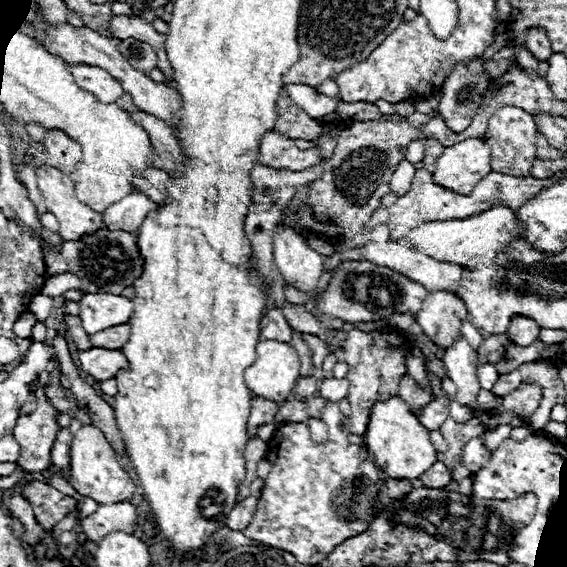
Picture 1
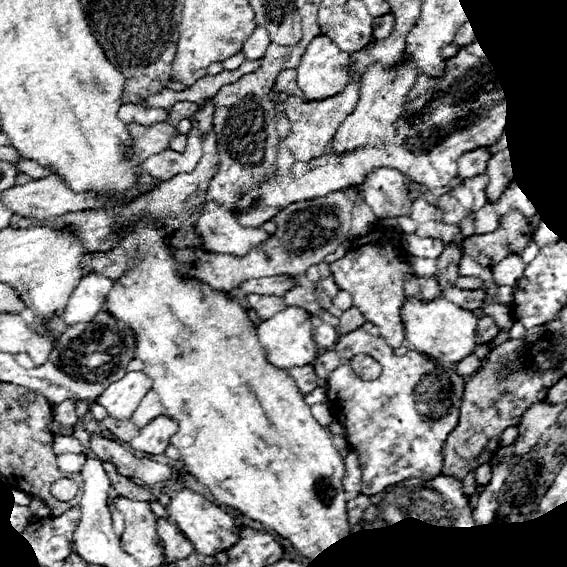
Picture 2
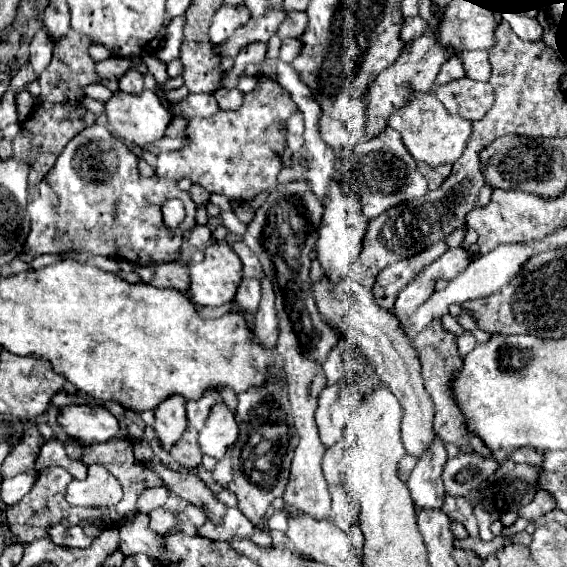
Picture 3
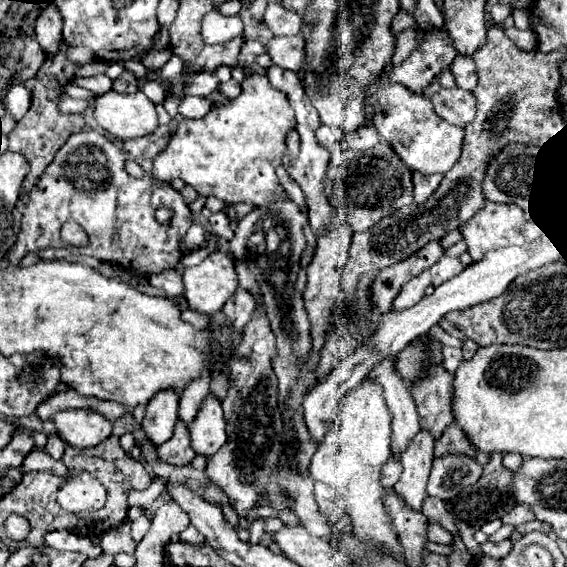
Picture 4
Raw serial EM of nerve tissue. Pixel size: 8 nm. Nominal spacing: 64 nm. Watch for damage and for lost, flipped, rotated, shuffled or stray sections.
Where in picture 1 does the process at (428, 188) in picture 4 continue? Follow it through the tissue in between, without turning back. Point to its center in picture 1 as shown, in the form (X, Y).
(432, 149)

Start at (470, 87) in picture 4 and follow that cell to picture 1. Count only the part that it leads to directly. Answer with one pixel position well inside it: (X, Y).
(544, 151)

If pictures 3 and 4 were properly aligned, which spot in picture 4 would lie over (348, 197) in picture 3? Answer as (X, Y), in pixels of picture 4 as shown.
(339, 204)

